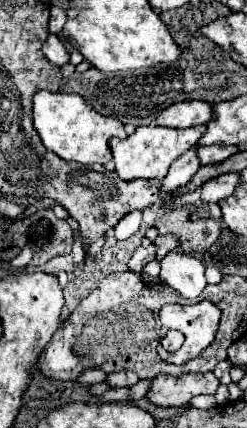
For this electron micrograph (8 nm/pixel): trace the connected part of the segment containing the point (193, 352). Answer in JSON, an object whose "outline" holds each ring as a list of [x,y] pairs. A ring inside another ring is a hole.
{"outline":[[[200,301],[194,305],[166,305],[160,311],[160,321],[162,321],[162,337],[170,329],[176,329],[184,335],[184,345],[178,351],[170,353],[162,349],[159,343],[158,355],[166,363],[182,365],[198,357],[212,343],[220,321],[220,311],[210,301]]]}

